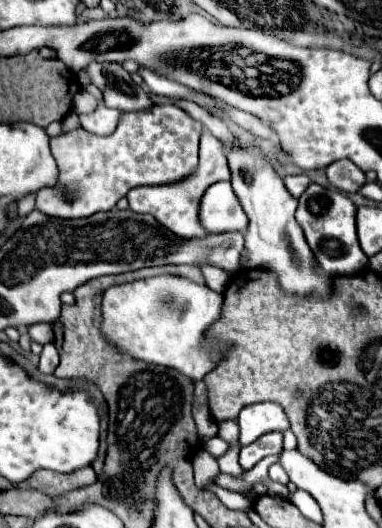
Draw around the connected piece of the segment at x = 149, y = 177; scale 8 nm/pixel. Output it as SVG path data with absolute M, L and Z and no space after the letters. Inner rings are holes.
M156 105L148 111L122 113L118 127L112 135L94 135L82 127L68 131L60 137L52 137L52 155L58 163L58 181L54 187L38 191L36 209L50 217L78 219L90 217L98 211L110 211L116 203L126 197L126 193L138 185L164 185L188 177L198 165L198 137L202 133L202 123L194 121L176 105Z

